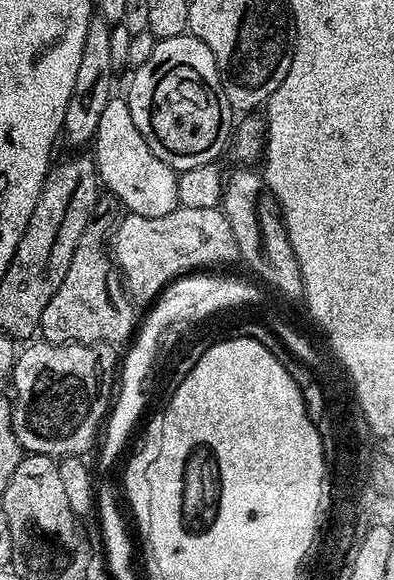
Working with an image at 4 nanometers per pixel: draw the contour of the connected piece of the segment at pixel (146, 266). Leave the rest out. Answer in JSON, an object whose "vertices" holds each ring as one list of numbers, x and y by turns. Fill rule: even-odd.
{"vertices":[[178,206,173,213,165,213,165,217,146,219,130,213,122,217,124,219,113,227,109,254,127,294,136,305,155,303,164,288,176,279,204,269,223,269,226,263,239,259,237,237,233,237,233,228,219,207,189,209]]}

